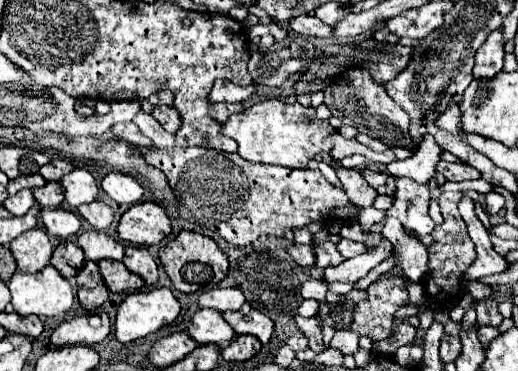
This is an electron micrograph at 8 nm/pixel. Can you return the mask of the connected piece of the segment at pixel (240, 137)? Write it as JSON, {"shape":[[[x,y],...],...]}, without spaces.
{"shape":[[[261,101],[243,113],[231,115],[223,125],[221,133],[235,139],[239,145],[239,155],[251,163],[267,163],[267,165],[281,165],[281,167],[293,167],[293,169],[305,169],[307,163],[319,155],[329,153],[335,161],[341,161],[349,155],[363,155],[365,159],[373,163],[388,165],[396,160],[391,149],[385,153],[375,153],[369,147],[363,147],[355,139],[343,139],[337,129],[329,125],[329,121],[321,121],[315,117],[313,109],[305,109],[299,103],[285,105],[283,101]]]}

